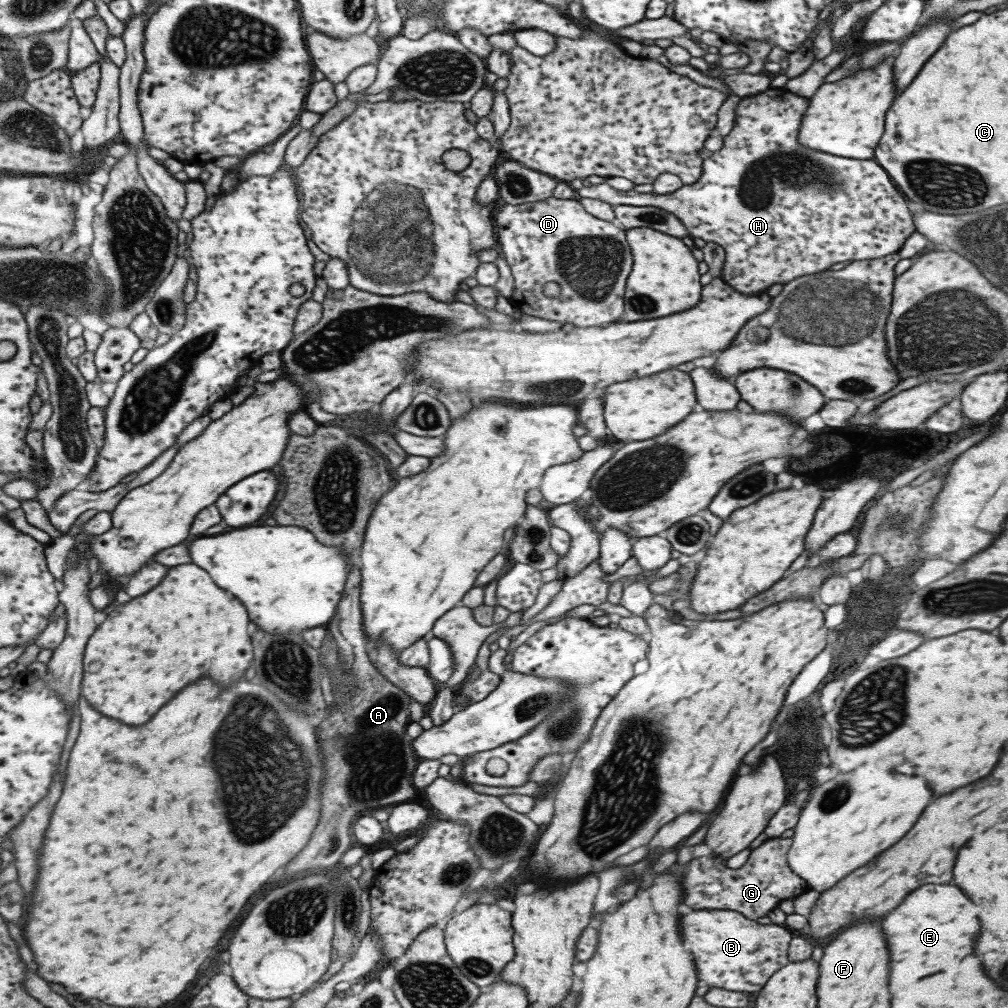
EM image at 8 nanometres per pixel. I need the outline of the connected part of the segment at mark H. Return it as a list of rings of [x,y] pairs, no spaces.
[[[770,87],[759,94],[743,97],[734,110],[734,123],[732,129],[726,136],[722,137],[722,145],[709,156],[702,160],[702,171],[699,178],[694,184],[682,184],[681,188],[670,192],[669,194],[637,193],[633,189],[629,191],[615,190],[606,183],[581,187],[575,190],[579,198],[592,198],[612,207],[615,205],[631,205],[631,206],[652,206],[662,208],[670,212],[683,224],[688,236],[693,238],[701,238],[705,242],[714,242],[723,248],[724,261],[720,270],[721,280],[726,282],[735,291],[744,295],[755,295],[766,291],[772,284],[785,284],[798,276],[815,275],[818,272],[827,270],[832,264],[837,262],[845,262],[845,260],[873,260],[893,253],[896,253],[904,240],[916,230],[913,224],[911,213],[907,210],[906,199],[898,188],[892,183],[889,175],[881,168],[874,159],[857,160],[848,159],[823,152],[815,152],[811,148],[805,148],[798,143],[797,135],[799,130],[799,122],[801,116],[807,108],[807,98],[801,98],[785,88]]]

